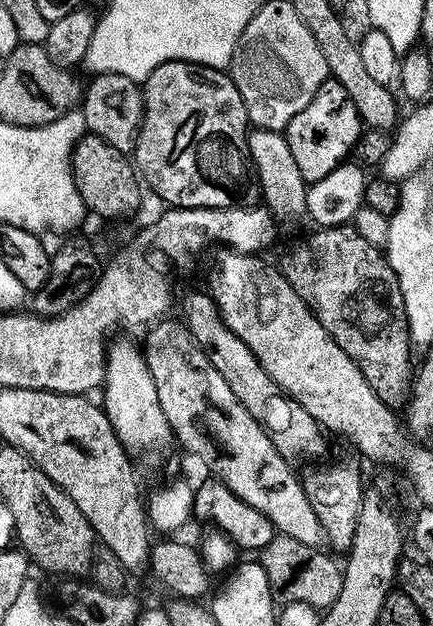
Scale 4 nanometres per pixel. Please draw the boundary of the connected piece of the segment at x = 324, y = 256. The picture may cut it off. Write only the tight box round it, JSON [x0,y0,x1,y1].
[277,225,413,405]

